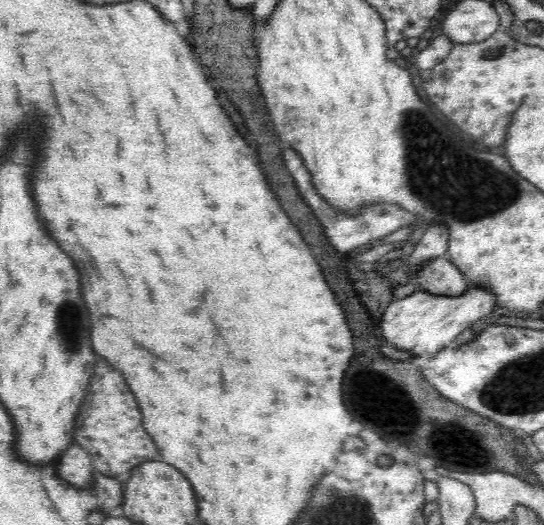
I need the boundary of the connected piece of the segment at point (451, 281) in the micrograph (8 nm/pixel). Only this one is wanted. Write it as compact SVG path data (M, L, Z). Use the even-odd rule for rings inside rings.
M439 256L427 262L416 273L415 284L431 295L449 297L459 297L469 287L467 278L447 256Z

